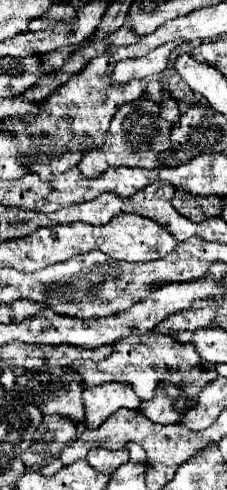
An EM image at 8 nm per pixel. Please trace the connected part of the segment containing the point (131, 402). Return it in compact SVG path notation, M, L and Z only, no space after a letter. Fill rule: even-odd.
M106 382L86 388L86 424L88 428L98 428L118 408L138 408L140 402L134 388L126 382Z

